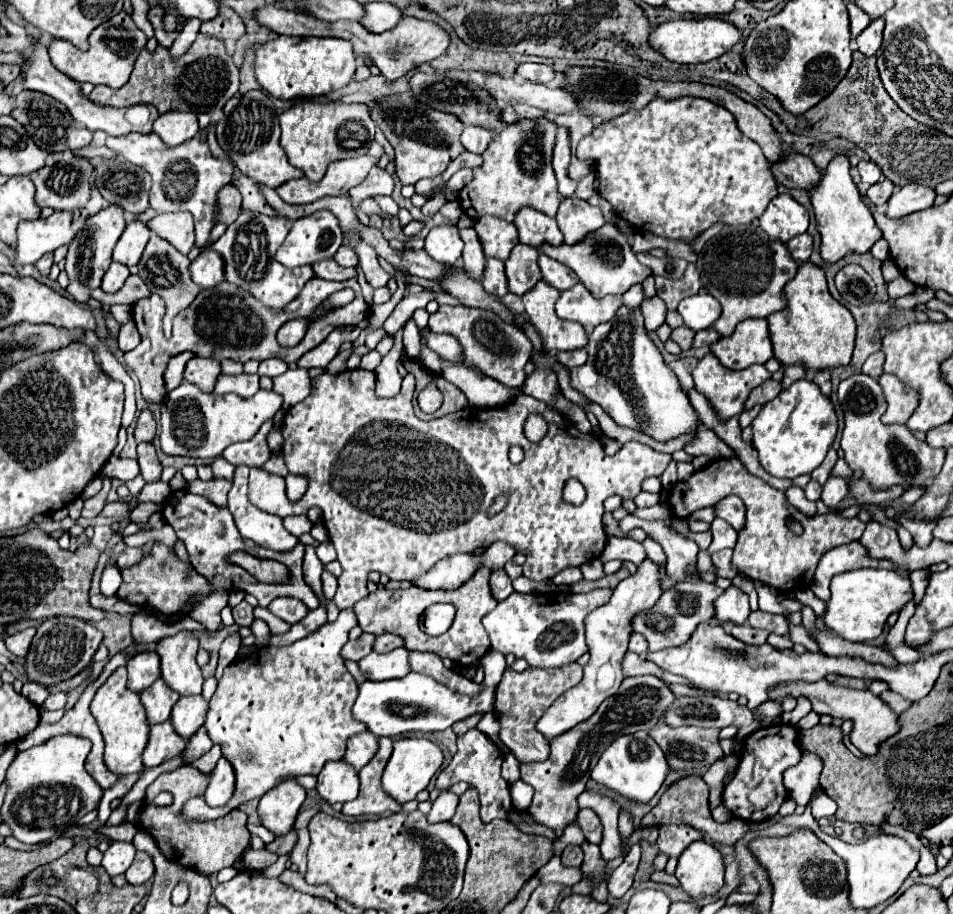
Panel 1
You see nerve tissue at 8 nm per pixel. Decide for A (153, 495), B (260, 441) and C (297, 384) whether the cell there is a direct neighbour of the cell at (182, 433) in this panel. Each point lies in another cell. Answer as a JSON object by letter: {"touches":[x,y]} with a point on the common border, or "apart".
{"A":"apart","B":{"touches":[245,440]},"C":{"touches":[280,395]}}

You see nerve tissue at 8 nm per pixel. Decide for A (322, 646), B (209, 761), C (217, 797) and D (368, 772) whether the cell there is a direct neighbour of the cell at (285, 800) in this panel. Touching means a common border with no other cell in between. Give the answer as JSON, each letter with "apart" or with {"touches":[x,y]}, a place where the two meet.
{"A":{"touches":[277,785]},"B":"apart","C":"apart","D":"apart"}

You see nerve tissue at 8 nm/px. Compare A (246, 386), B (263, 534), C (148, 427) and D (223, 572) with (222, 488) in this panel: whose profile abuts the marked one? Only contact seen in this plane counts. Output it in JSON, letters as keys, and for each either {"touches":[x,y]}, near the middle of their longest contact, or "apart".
{"A":"apart","B":{"touches":[228,492]},"C":"apart","D":{"touches":[206,498]}}

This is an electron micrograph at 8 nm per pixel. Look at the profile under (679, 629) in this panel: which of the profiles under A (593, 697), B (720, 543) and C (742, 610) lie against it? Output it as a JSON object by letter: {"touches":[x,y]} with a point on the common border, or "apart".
{"A":{"touches":[643,611]},"B":"apart","C":{"touches":[714,603]}}

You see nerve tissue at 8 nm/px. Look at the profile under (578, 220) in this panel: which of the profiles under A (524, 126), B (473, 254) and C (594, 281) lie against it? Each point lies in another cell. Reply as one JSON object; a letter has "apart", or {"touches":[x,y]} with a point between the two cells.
{"A":{"touches":[558,208]},"B":"apart","C":{"touches":[584,238]}}

